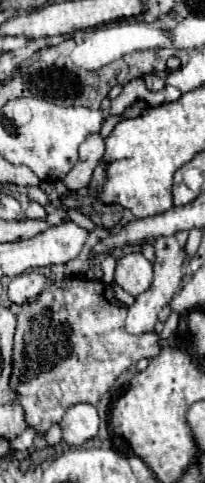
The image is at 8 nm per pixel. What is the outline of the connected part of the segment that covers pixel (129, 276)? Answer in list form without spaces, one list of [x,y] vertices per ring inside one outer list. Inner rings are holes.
[[[132,251],[132,253],[126,253],[124,257],[120,257],[120,261],[116,265],[114,281],[126,293],[130,293],[132,297],[138,297],[146,289],[150,289],[152,279],[154,279],[152,263],[140,251]]]

